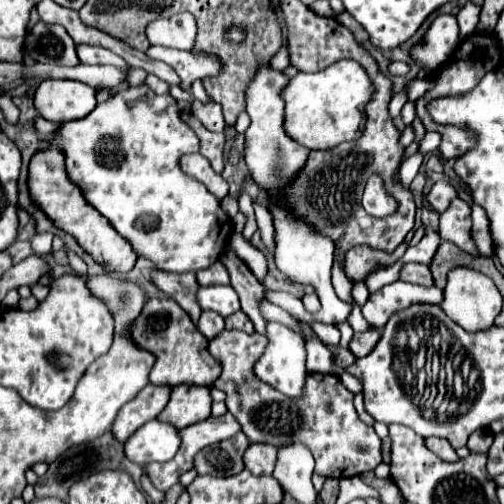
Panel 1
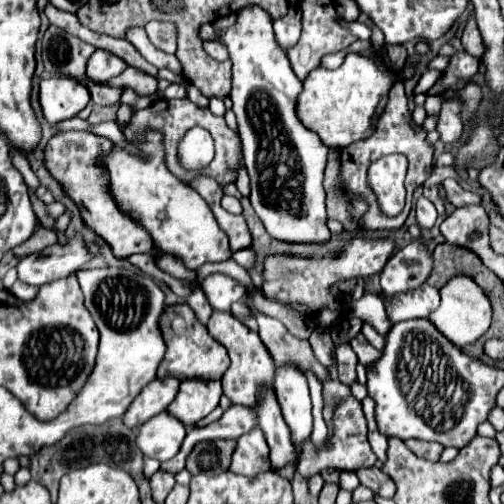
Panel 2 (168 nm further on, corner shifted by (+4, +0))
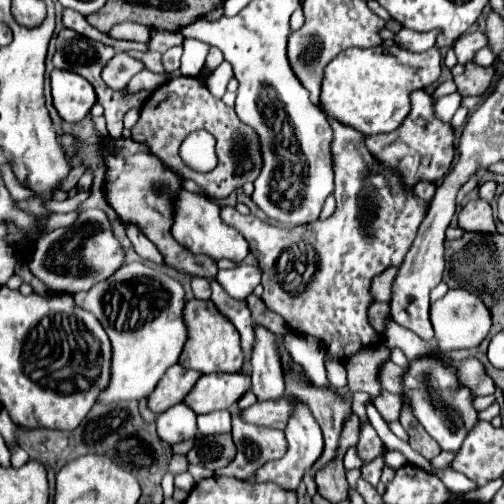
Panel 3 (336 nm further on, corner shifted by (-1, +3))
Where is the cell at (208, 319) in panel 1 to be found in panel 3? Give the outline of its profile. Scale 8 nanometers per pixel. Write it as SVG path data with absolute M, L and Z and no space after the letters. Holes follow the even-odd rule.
M193 278L191 288L193 288L195 298L199 298L199 300L209 300L209 298L211 298L211 286L209 286L207 280L203 280L203 278Z

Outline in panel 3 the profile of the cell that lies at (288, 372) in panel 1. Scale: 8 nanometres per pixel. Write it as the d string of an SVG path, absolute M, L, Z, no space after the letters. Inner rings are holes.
M297 400L297 402L293 404L293 412L291 412L289 422L287 422L287 426L285 426L285 436L287 436L287 442L289 442L287 454L285 454L283 458L279 458L279 460L267 462L263 468L259 468L259 472L257 472L249 482L253 482L253 480L267 480L267 482L275 482L275 484L279 484L279 486L283 486L283 488L287 488L287 490L297 490L297 486L299 486L305 470L307 470L309 466L313 466L313 462L315 462L315 460L321 456L321 452L323 452L321 428L319 428L319 424L315 422L309 406L307 406L305 402L299 402L299 400Z

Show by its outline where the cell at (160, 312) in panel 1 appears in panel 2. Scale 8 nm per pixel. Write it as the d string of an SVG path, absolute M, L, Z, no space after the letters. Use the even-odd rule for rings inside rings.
M176 303L174 307L172 305L166 307L166 311L160 317L160 329L166 341L166 357L158 367L158 377L174 375L180 381L184 379L222 379L222 375L226 373L230 365L230 357L226 349L218 341L214 341L212 335L206 331L206 327L196 319L188 303ZM172 321L174 321L174 329L172 329Z

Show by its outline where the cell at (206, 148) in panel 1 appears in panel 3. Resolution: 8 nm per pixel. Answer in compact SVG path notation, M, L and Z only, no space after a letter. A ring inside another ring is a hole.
M173 76L163 86L153 90L147 104L143 104L141 108L137 124L131 128L131 138L135 142L149 146L151 154L157 156L167 170L175 172L177 176L195 180L207 192L207 196L215 200L223 200L233 190L241 188L245 182L253 182L255 176L259 176L261 158L259 158L259 140L255 140L255 132L251 132L251 128L241 124L235 110L225 106L215 96L211 96L211 92L205 86L201 86L197 78ZM197 128L205 128L217 140L219 164L213 172L207 174L185 168L185 164L177 156L177 148L183 142L183 138Z

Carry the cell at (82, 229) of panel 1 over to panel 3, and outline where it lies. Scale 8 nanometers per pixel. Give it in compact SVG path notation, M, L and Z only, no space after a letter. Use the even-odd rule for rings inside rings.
M109 136L101 142L101 154L105 160L105 198L115 210L117 218L127 226L135 224L163 254L163 260L167 266L185 272L189 276L199 278L215 278L217 276L217 264L209 256L197 256L191 254L187 248L175 242L171 236L171 220L173 220L173 208L171 200L175 192L181 190L181 178L177 178L173 172L167 172L151 152L147 152L147 146L131 140L131 138L119 138L111 140Z

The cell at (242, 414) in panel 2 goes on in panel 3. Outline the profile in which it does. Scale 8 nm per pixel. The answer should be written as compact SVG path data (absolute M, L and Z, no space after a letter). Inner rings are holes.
M283 396L283 400L255 402L253 406L241 410L241 418L255 426L283 430L287 424L287 418L291 416L291 404L293 404L291 396Z

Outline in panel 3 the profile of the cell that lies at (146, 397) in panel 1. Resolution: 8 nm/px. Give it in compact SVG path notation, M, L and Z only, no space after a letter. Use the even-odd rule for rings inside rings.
M179 364L171 366L167 370L167 376L163 376L157 388L147 396L147 408L153 410L155 414L161 414L167 408L179 404L187 396L187 392L195 386L199 376L201 376L199 372L185 370Z

